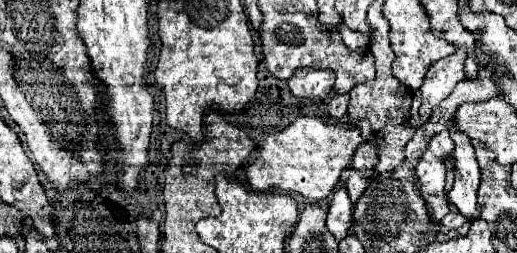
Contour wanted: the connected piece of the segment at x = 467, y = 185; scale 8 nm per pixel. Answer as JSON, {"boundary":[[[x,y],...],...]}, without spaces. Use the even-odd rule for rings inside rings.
{"boundary":[[[453,122],[447,124],[451,138],[455,140],[455,184],[447,196],[449,202],[455,204],[455,208],[469,220],[479,218],[479,208],[477,208],[477,188],[481,182],[481,170],[475,158],[475,150],[469,144],[467,134],[459,132]]]}

